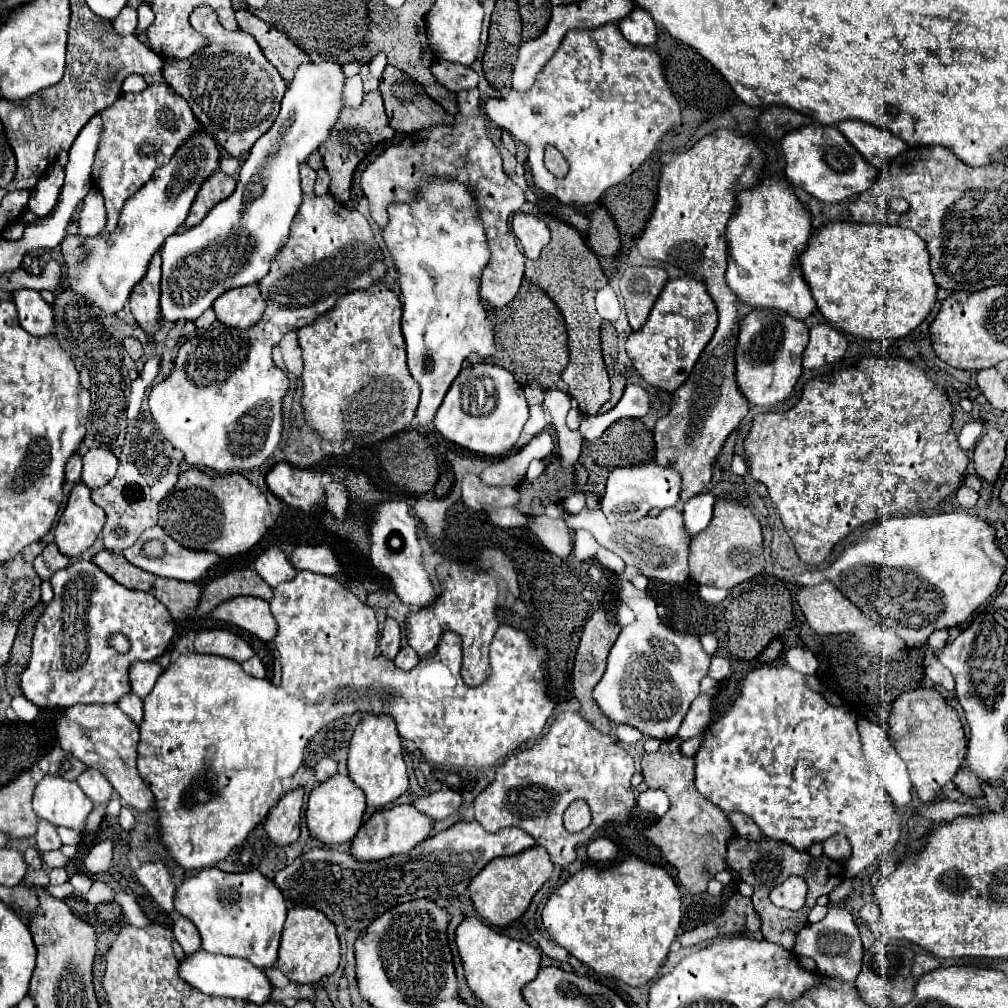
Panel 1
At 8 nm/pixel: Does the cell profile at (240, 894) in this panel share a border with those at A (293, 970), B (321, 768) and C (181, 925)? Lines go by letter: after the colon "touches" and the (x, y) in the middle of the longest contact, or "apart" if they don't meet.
A: touches (280, 937)
B: apart
C: touches (194, 925)

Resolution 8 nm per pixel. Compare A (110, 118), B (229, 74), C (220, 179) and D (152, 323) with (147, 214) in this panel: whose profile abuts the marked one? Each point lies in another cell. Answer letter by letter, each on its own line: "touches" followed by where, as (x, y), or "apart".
A: touches (148, 182)
B: touches (213, 136)
C: touches (195, 197)
D: touches (143, 275)

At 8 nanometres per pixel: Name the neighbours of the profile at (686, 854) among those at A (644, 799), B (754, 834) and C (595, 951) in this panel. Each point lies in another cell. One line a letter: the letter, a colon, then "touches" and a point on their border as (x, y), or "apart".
A: touches (667, 796)
B: touches (731, 824)
C: touches (677, 882)

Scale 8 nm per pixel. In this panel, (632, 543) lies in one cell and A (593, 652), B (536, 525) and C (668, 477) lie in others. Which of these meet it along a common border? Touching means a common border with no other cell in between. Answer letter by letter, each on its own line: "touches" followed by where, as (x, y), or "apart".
A: apart
B: touches (567, 525)
C: touches (619, 523)

